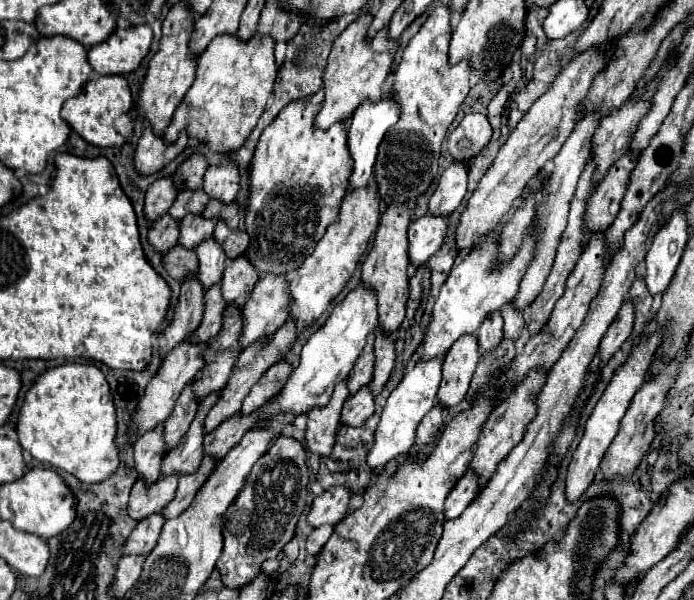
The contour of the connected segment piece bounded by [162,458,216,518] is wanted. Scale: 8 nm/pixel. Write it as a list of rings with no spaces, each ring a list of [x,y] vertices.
[[[206,458],[206,460],[202,460],[202,466],[194,474],[184,474],[180,478],[180,482],[178,482],[178,490],[176,490],[170,506],[166,506],[162,510],[162,516],[164,518],[176,518],[176,516],[180,516],[190,506],[190,502],[194,500],[198,488],[206,482],[206,478],[214,470],[214,466],[216,466],[216,462],[212,458]]]

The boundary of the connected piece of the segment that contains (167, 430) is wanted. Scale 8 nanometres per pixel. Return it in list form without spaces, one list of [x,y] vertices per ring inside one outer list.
[[[186,386],[182,390],[182,394],[176,400],[176,406],[172,410],[172,414],[164,420],[164,444],[166,444],[166,452],[174,450],[180,442],[180,438],[186,434],[190,422],[194,420],[198,402],[194,398],[194,392],[190,390],[190,386]]]

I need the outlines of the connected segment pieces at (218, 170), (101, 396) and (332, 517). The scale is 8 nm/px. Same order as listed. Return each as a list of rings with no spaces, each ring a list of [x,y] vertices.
[[[232,162],[222,166],[210,166],[204,174],[202,190],[222,204],[230,204],[238,194],[238,168]]]
[[[68,362],[36,376],[34,384],[24,396],[24,404],[18,410],[16,432],[20,446],[32,454],[32,458],[74,474],[84,484],[102,482],[118,468],[118,450],[114,444],[116,436],[116,408],[104,374],[94,364]]]
[[[334,486],[332,490],[322,492],[314,498],[310,512],[308,512],[308,526],[318,528],[322,524],[336,524],[346,516],[348,502],[352,498],[352,492],[344,486]]]

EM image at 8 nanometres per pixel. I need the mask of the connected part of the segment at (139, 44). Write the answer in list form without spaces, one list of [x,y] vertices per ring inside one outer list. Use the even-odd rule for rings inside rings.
[[[148,24],[116,28],[104,42],[88,50],[88,64],[98,74],[128,74],[148,54],[152,30]]]

